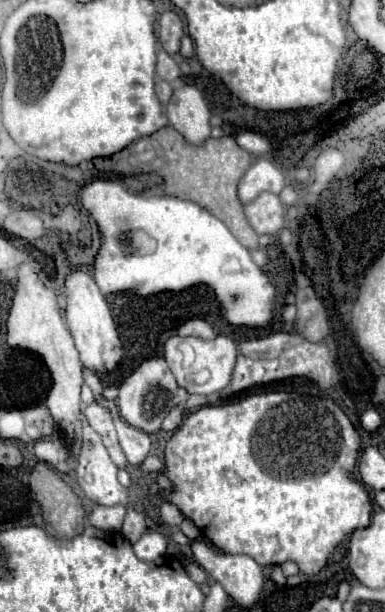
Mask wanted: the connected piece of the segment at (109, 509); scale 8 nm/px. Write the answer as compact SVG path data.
M115 504L115 506L93 506L93 510L87 514L87 520L95 526L95 528L103 528L103 530L121 530L121 520L125 516L127 508L123 504Z

